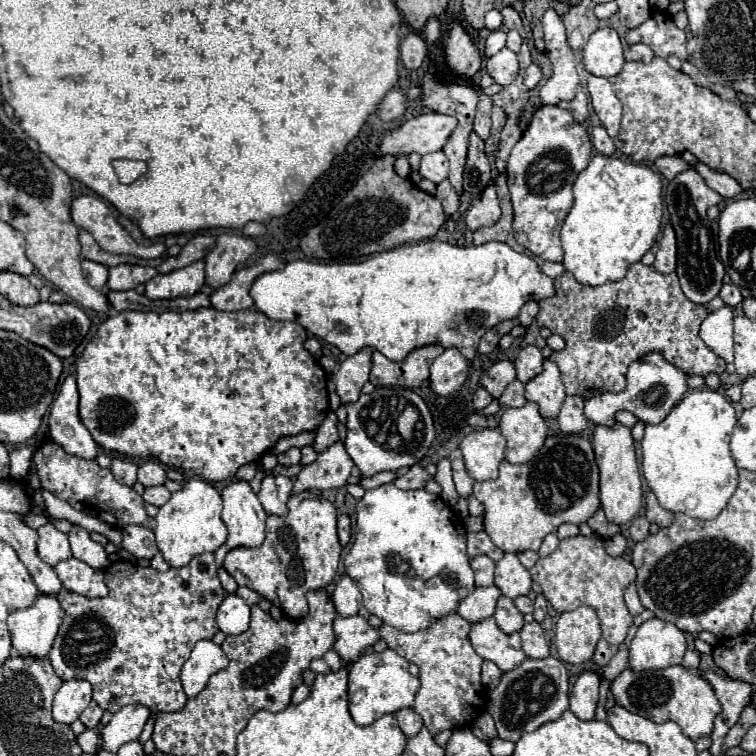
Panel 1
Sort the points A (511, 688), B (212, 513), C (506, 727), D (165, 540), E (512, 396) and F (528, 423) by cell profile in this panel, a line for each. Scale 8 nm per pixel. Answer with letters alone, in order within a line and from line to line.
A C
B D
E
F

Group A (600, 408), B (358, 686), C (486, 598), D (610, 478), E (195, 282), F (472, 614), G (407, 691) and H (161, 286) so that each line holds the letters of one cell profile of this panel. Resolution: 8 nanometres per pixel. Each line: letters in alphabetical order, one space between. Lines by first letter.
A
B G
C F
D
E H

